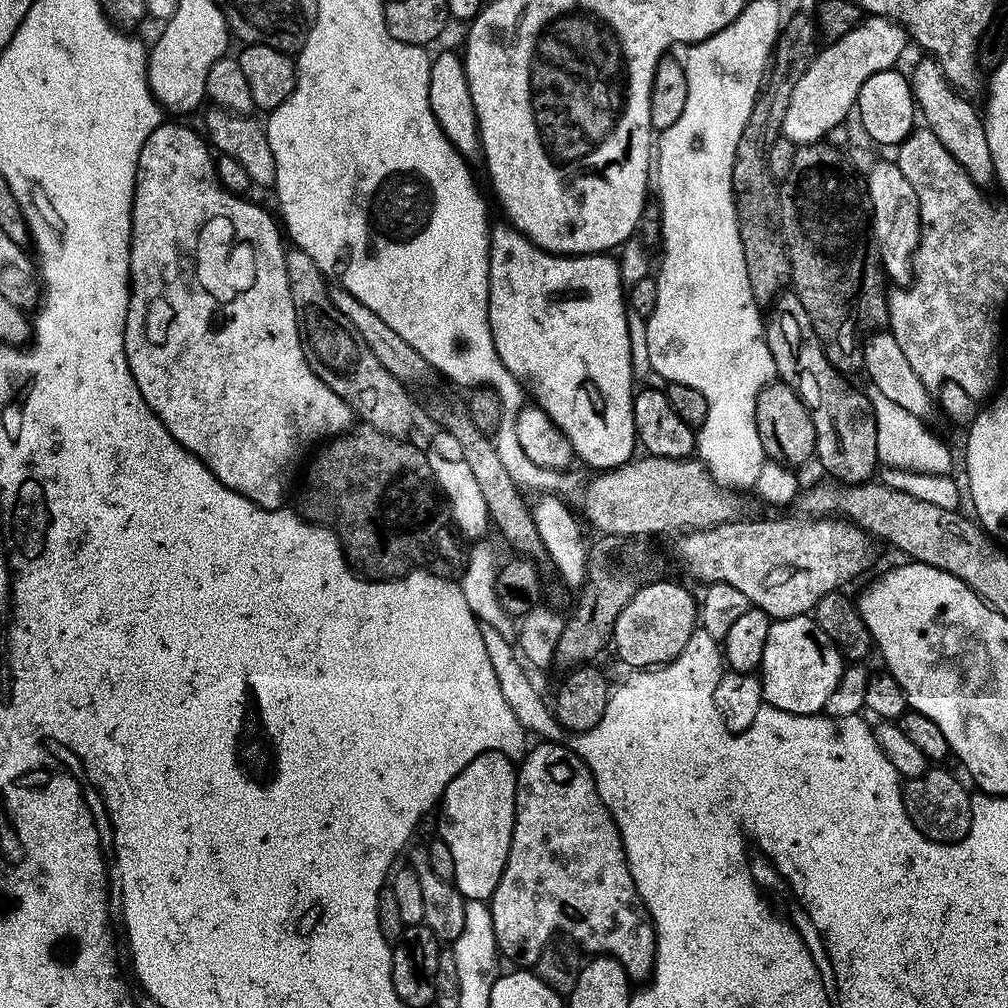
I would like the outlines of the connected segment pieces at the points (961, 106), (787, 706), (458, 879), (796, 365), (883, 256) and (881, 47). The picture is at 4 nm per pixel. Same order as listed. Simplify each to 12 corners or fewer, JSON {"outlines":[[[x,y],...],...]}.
{"outlines":[[[934,58],[910,72],[923,123],[981,186],[996,171],[984,120]],[[811,615],[772,620],[758,672],[771,707],[824,712],[846,661]],[[483,752],[446,786],[438,836],[465,901],[491,901],[516,821],[513,761]],[[795,292],[765,336],[777,377],[810,402],[833,481],[877,471],[873,408],[828,361]],[[891,159],[867,169],[870,236],[897,285],[920,244],[914,186]],[[866,18],[827,43],[794,88],[781,133],[825,139],[910,36]]]}

